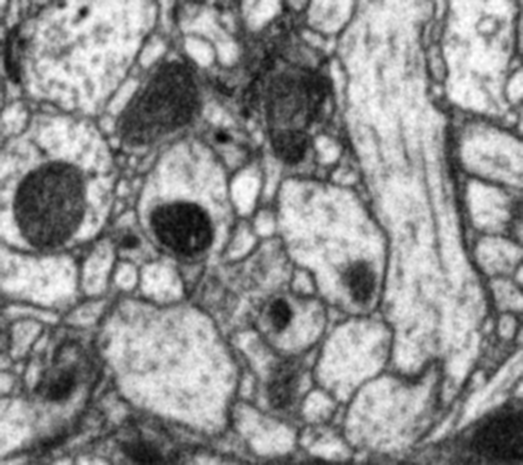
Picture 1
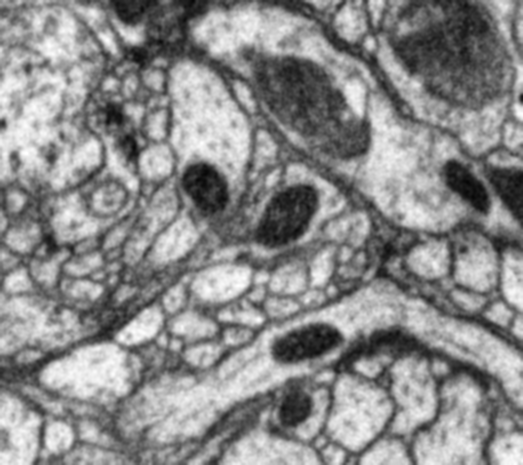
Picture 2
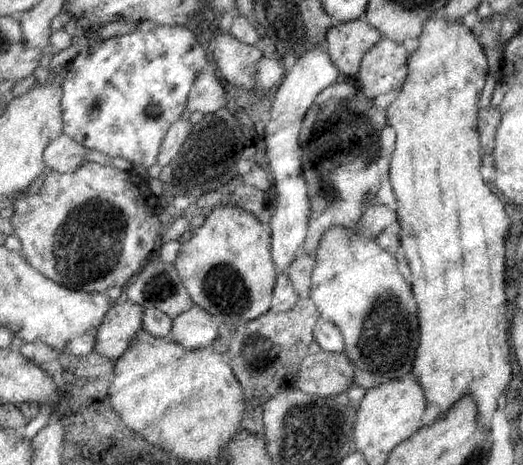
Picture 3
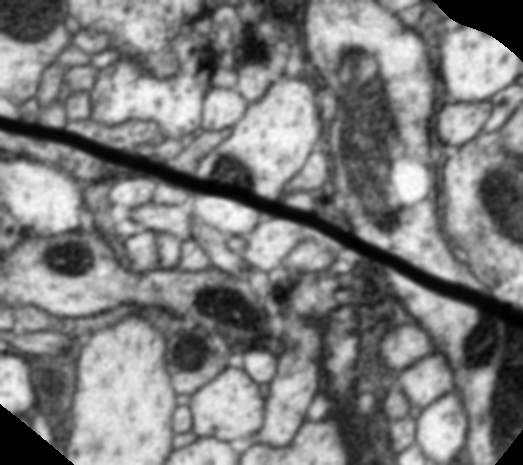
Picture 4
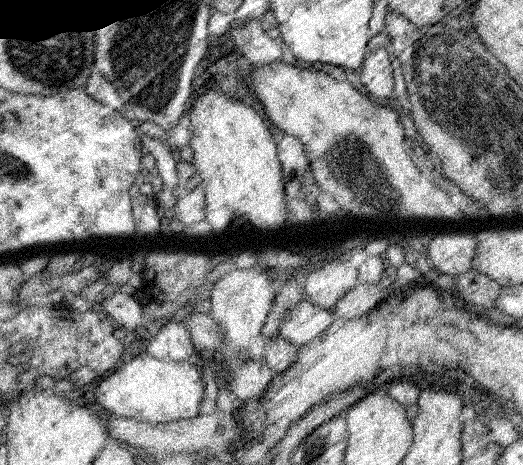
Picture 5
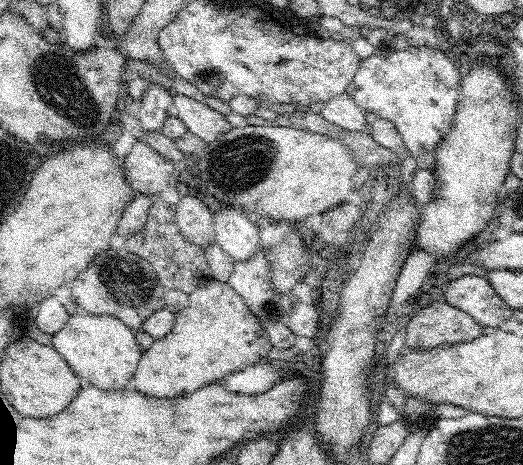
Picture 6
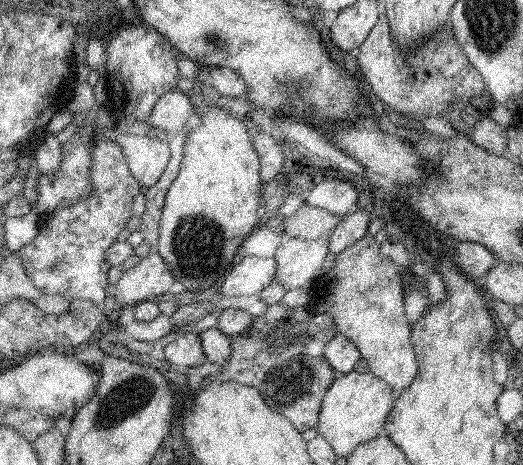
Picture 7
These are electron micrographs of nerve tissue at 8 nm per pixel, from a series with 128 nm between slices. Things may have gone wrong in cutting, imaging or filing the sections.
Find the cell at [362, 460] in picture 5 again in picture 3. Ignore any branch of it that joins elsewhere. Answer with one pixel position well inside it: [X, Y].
[390, 415]

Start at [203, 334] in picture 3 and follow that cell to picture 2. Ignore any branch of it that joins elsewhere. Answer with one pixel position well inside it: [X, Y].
[202, 356]

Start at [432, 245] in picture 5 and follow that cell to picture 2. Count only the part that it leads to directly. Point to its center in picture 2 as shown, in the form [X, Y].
[434, 261]

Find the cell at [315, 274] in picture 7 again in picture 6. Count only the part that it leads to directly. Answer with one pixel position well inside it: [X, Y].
[253, 284]

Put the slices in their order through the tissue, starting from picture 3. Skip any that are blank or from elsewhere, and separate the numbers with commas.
3, 1, 6, 7, 4, 2, 5

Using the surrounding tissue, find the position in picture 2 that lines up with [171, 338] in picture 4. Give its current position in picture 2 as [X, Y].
[273, 399]

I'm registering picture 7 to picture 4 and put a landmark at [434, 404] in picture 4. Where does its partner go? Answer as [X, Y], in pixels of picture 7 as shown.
[520, 284]

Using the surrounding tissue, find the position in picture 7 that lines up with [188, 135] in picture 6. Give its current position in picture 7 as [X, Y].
[160, 301]

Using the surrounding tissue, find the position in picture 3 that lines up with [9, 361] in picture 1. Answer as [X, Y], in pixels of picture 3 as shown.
[31, 400]

